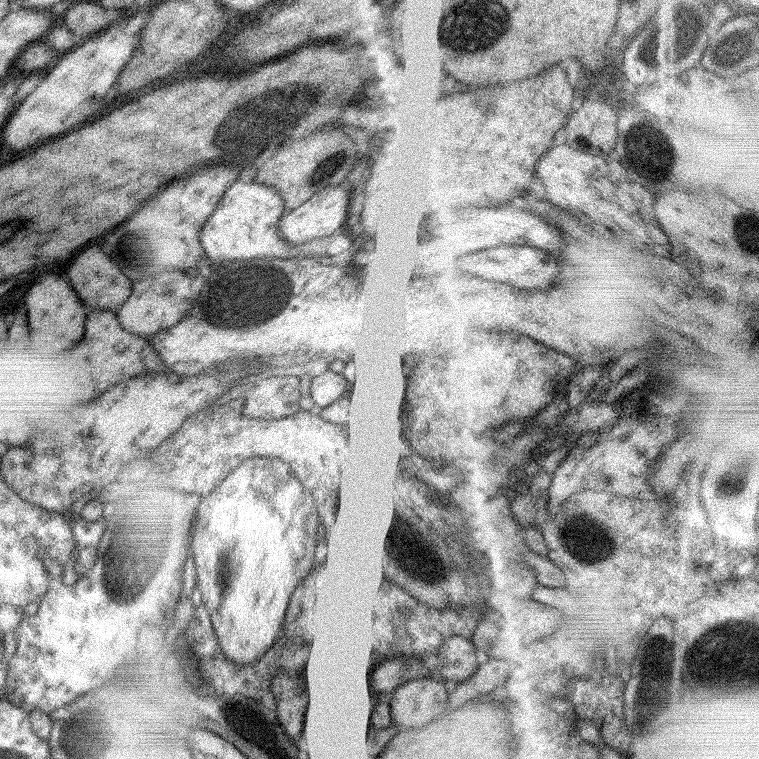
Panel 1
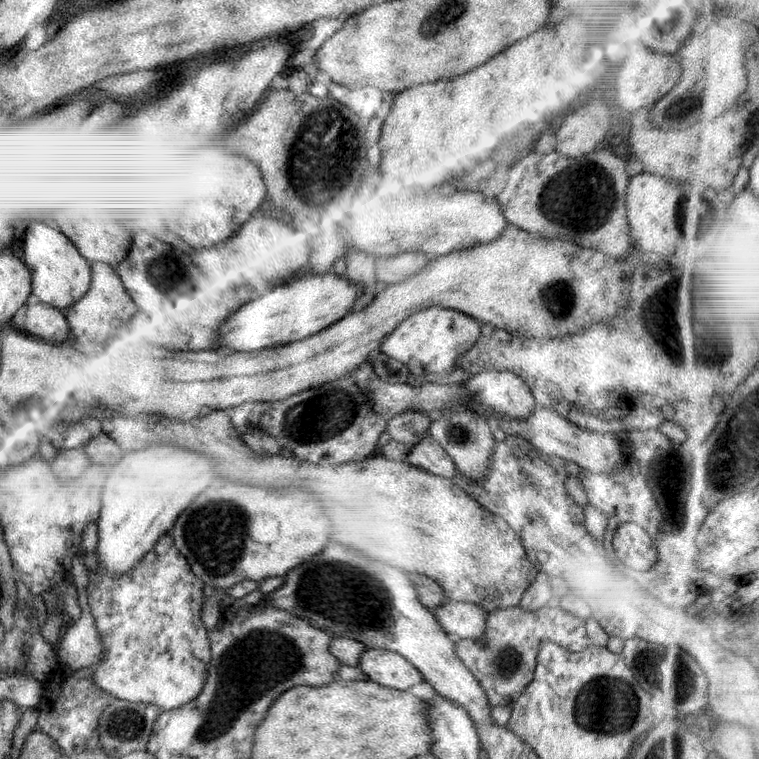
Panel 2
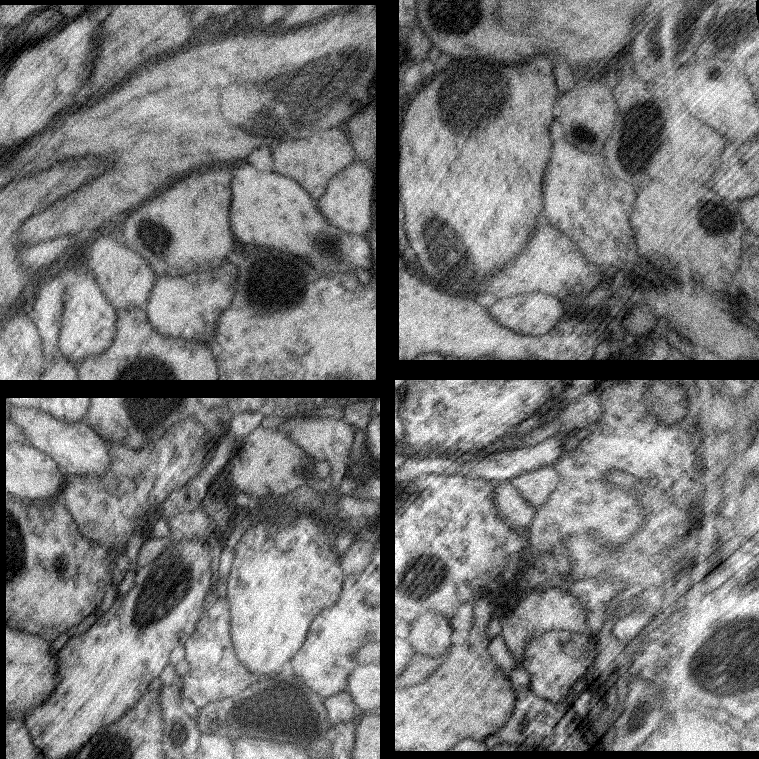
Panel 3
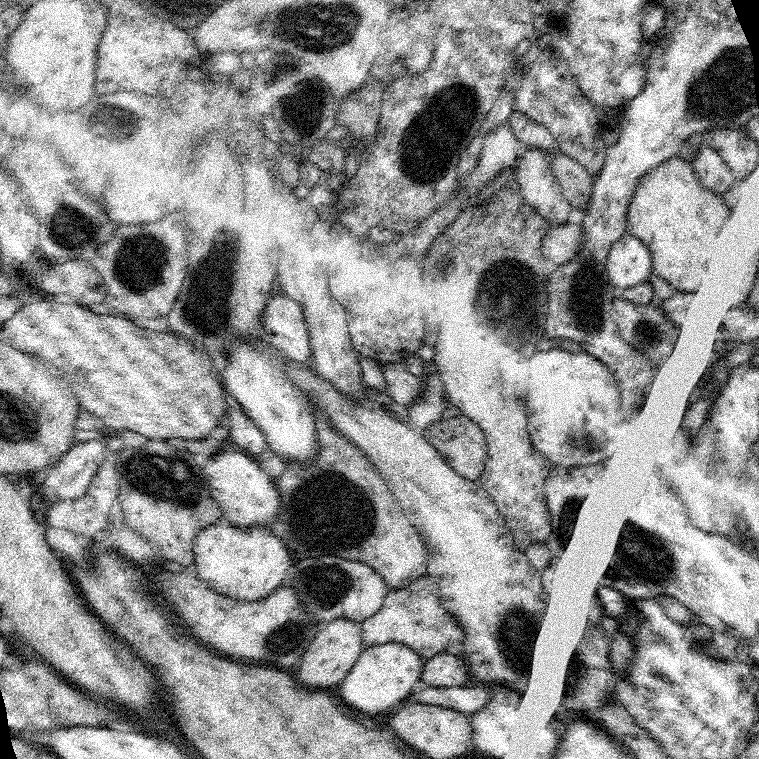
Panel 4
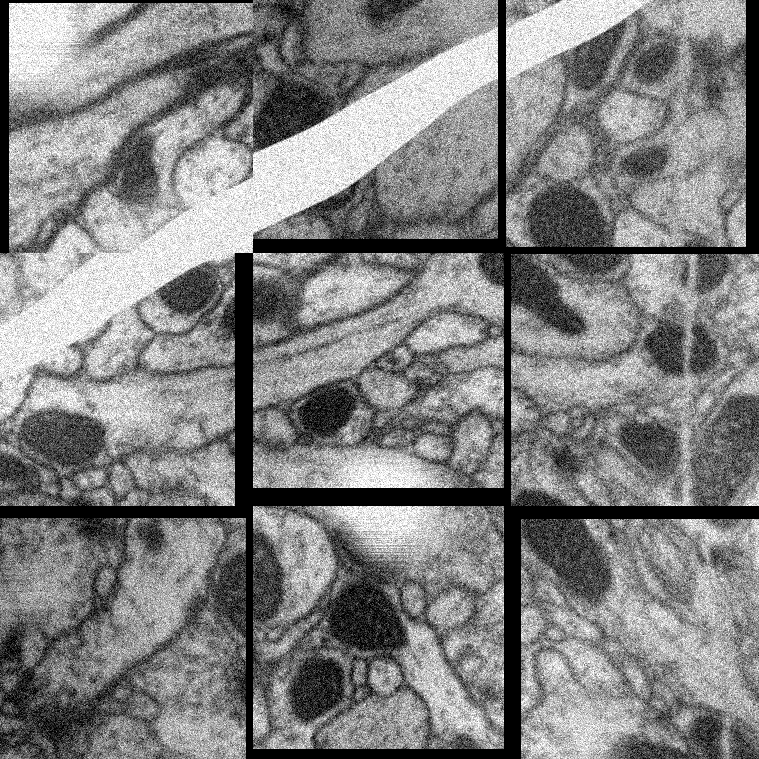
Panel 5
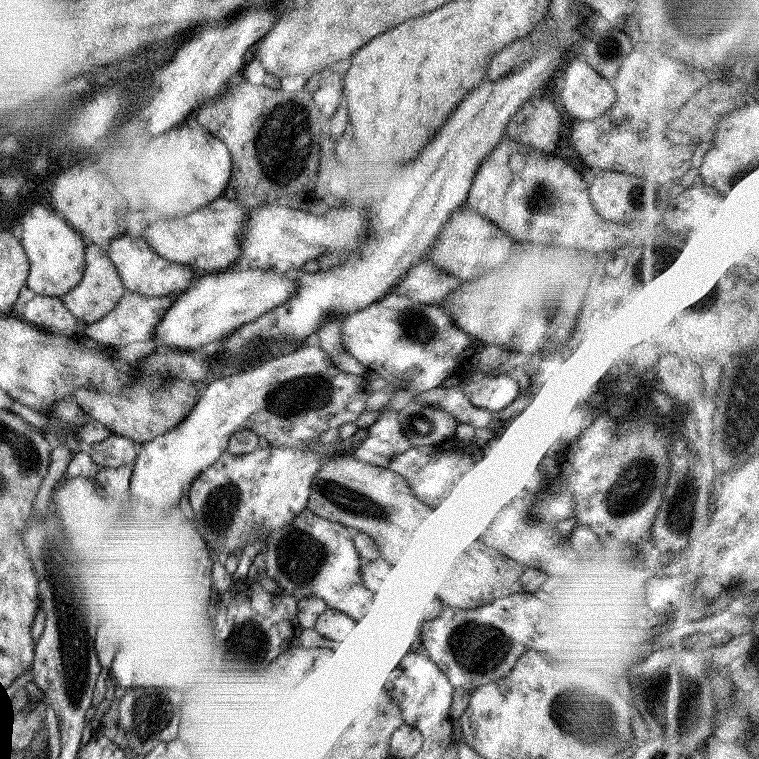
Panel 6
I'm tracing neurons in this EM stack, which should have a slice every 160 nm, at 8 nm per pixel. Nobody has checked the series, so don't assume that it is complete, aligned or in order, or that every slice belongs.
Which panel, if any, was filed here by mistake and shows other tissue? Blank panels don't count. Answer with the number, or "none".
none

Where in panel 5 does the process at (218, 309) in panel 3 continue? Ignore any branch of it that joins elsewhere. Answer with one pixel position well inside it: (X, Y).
(183, 292)

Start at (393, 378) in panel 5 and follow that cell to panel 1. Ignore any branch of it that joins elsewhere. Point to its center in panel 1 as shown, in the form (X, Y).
(327, 388)

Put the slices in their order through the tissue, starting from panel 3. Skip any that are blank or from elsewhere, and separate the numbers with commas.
3, 1, 4, 5, 2, 6

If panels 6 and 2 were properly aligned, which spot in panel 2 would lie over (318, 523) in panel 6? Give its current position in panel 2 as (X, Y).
(346, 550)

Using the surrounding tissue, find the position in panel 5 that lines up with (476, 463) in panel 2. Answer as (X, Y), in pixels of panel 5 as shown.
(458, 443)

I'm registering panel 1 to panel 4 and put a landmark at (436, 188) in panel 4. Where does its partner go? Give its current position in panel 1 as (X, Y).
(526, 528)

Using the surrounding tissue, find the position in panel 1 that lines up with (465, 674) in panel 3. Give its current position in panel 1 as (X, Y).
(489, 709)

